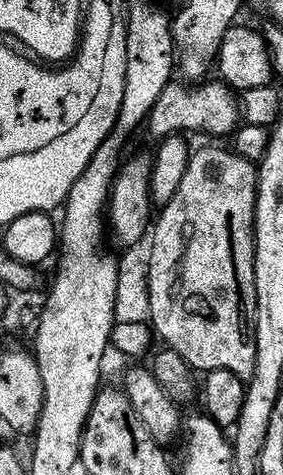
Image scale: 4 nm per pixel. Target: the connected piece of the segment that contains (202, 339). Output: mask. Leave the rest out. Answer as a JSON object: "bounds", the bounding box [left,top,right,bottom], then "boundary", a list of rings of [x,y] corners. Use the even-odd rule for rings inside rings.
{"bounds":[148,146,258,376],"boundary":[[[206,146],[203,150],[195,149],[188,160],[188,168],[184,168],[184,176],[180,180],[180,188],[168,204],[164,204],[157,211],[156,221],[152,226],[152,258],[149,266],[150,289],[155,295],[171,290],[174,295],[170,302],[161,302],[158,296],[151,297],[150,316],[148,322],[153,333],[163,338],[165,345],[174,349],[183,357],[187,365],[195,371],[207,372],[216,369],[226,369],[239,376],[248,376],[254,370],[256,360],[256,284],[254,283],[254,205],[256,204],[256,188],[258,187],[258,171],[255,163],[235,153],[233,149],[221,150],[218,146]],[[178,218],[186,225],[186,243],[182,250],[178,247]]]}

